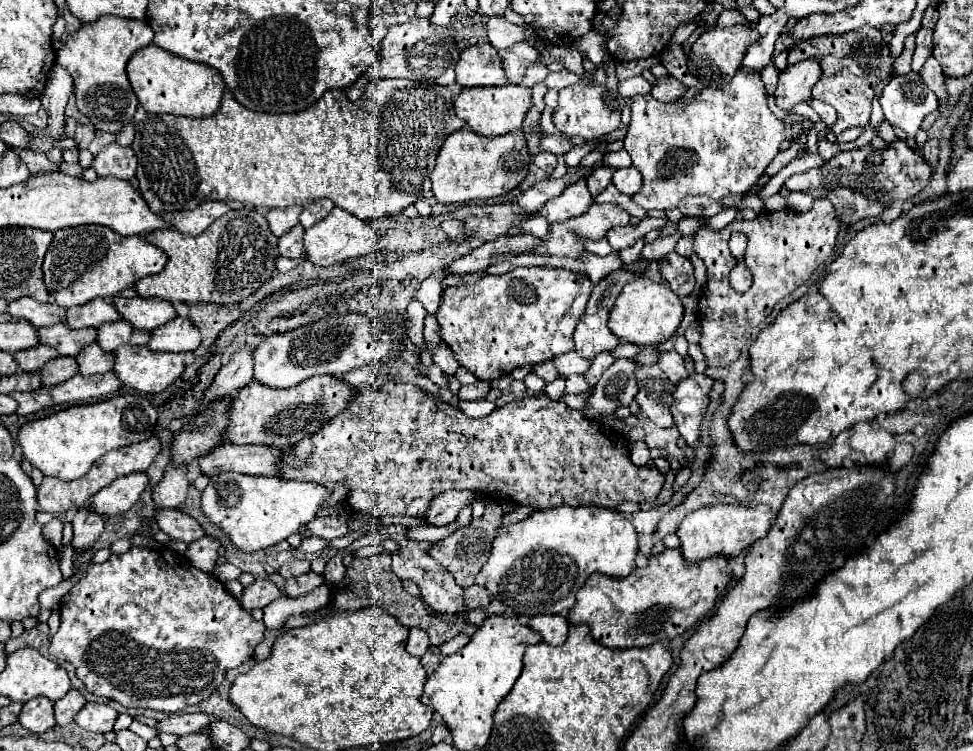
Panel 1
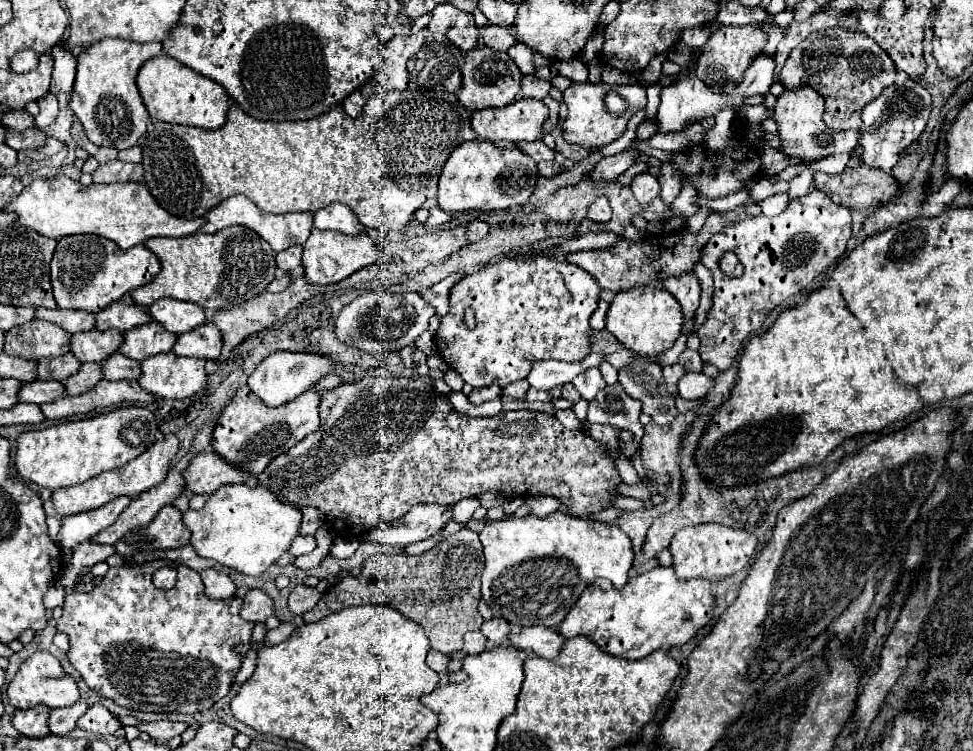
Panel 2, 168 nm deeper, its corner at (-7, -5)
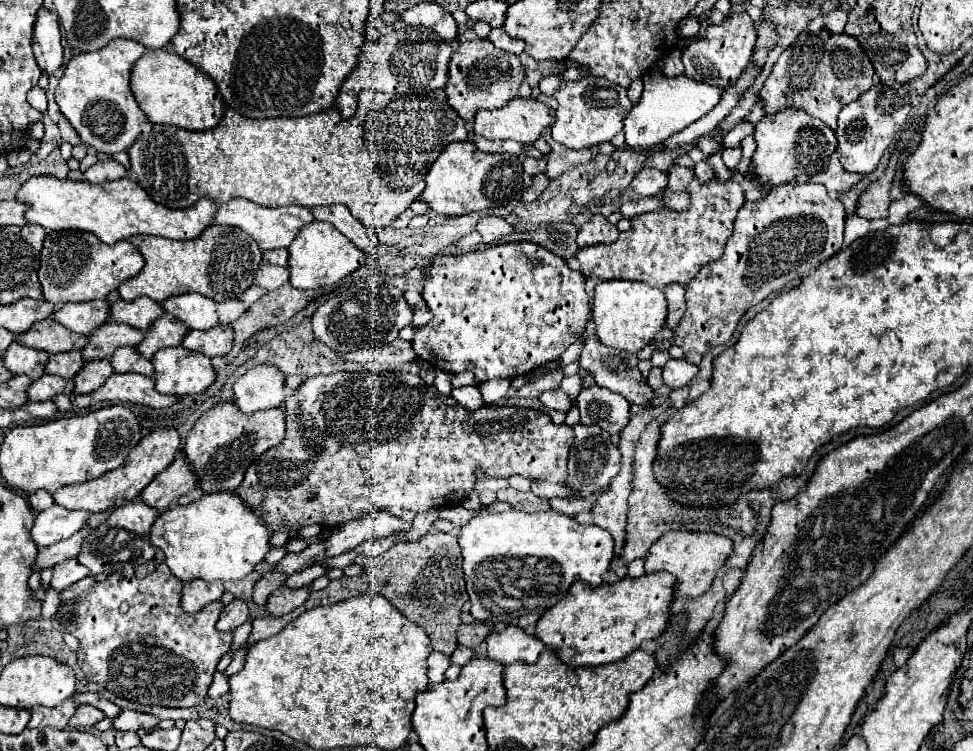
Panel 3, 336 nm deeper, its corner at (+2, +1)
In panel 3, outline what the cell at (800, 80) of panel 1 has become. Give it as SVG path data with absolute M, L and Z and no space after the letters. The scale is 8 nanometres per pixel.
M784 109L774 117L758 121L754 139L756 151L752 155L752 175L762 183L762 187L778 187L784 183L810 179L822 171L826 159L836 149L834 131L830 131L826 123L796 109Z

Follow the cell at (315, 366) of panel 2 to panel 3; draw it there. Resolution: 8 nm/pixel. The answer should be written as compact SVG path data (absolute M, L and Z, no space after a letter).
M270 365L252 367L234 383L238 409L252 415L256 411L282 407L284 379L286 375L278 373L278 369L270 369Z

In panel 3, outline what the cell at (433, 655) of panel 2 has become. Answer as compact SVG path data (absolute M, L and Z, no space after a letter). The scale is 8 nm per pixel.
M430 653L428 657L428 679L432 685L444 681L444 671L450 667L450 657L442 657L442 653Z

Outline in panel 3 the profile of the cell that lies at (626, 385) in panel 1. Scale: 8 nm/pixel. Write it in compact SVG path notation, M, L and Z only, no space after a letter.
M596 385L580 391L576 407L582 425L598 425L608 433L620 433L630 419L628 401L618 393L610 393Z

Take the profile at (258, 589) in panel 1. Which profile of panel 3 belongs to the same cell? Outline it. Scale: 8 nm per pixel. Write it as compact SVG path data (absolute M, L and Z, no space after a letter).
M232 601L222 609L222 615L216 623L218 631L234 631L248 621L248 605L244 601Z

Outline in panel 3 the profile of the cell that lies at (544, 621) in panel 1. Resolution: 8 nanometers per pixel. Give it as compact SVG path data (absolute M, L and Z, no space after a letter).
M514 625L506 627L500 633L490 633L486 643L488 659L498 661L502 665L510 665L514 661L524 661L532 665L534 661L538 661L538 655L544 649L544 645L530 631L524 631Z

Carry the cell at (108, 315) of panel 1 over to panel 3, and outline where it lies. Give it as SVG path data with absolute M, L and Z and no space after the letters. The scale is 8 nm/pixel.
M138 297L132 303L120 299L120 301L112 303L112 309L110 309L110 321L126 323L126 325L142 329L142 331L150 329L154 325L154 321L162 315L164 315L164 307L150 297Z

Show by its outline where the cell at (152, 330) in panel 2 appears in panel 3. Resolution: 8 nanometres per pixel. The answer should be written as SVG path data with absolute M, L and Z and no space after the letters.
M162 315L152 329L146 331L146 341L138 345L138 351L142 351L142 357L152 359L156 351L166 349L166 347L176 347L182 343L190 329L178 321L174 315Z

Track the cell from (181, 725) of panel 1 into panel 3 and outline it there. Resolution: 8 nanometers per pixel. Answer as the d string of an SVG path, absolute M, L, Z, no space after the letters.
M132 709L120 711L120 715L114 719L114 729L118 731L138 731L138 729L152 729L156 727L160 719L150 713L140 713Z

